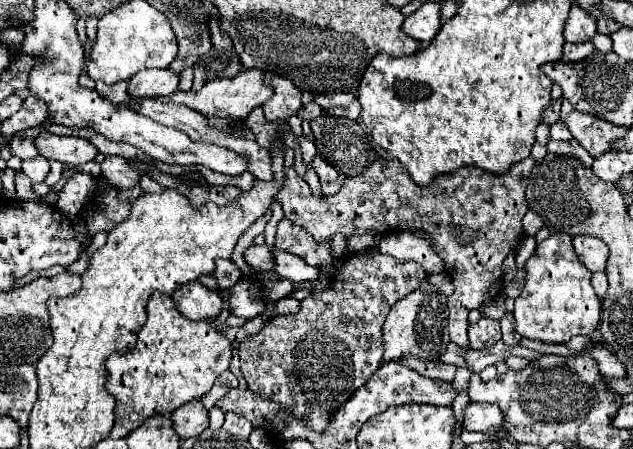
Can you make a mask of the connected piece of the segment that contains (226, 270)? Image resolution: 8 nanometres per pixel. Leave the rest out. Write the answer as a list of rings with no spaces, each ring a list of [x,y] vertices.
[[[217,259],[215,261],[215,279],[221,291],[231,289],[239,279],[241,279],[241,271],[235,267],[233,261],[225,261],[225,259]]]

